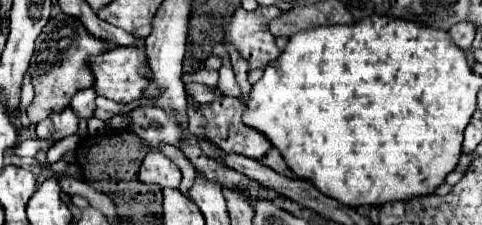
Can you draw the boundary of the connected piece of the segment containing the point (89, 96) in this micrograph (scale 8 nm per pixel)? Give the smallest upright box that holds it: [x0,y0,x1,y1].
[71,88,95,118]

